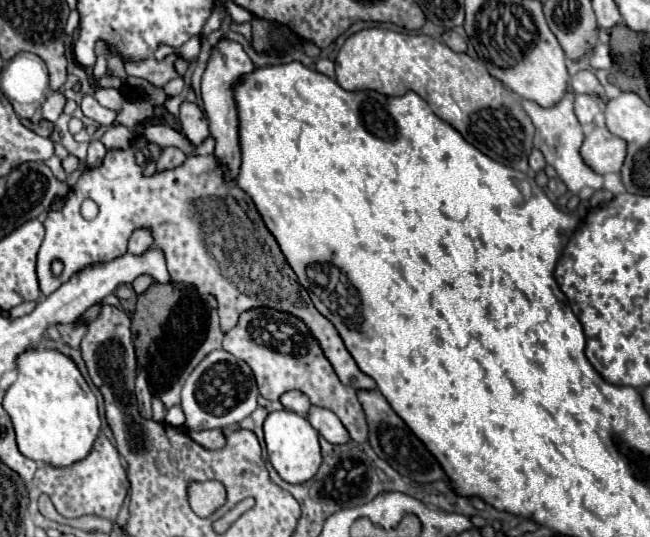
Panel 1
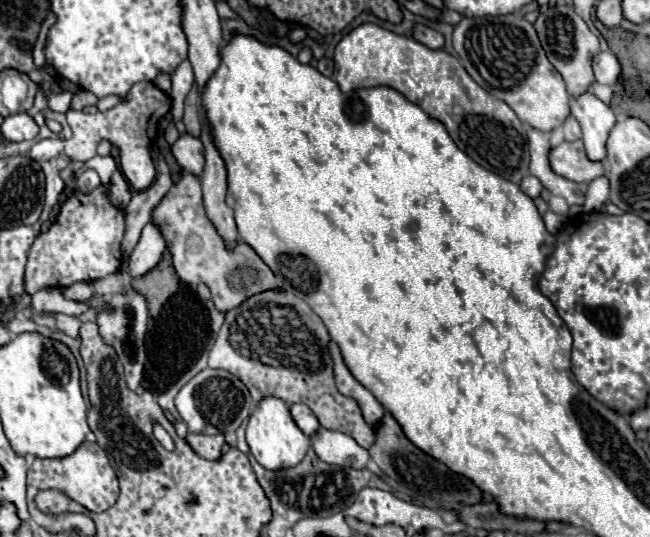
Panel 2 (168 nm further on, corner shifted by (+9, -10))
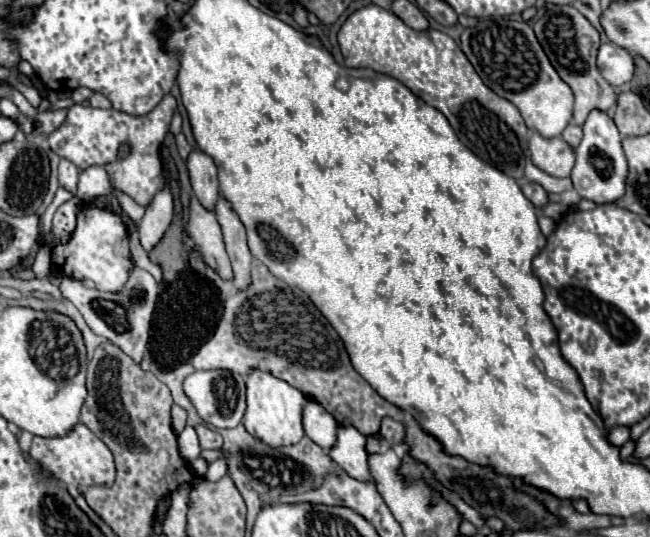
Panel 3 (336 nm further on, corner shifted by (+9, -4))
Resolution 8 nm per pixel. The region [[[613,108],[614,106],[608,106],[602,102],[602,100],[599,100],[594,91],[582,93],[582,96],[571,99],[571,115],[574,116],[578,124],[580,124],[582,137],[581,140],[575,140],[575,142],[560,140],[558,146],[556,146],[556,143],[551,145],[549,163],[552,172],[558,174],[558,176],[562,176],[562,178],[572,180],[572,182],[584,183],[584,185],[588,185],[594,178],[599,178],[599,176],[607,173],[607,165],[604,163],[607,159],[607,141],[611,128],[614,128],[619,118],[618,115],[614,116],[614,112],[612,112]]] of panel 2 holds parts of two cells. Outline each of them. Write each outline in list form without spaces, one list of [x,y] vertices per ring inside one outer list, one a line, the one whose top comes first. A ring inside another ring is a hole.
[[[594,91],[571,99],[571,115],[580,124],[581,140],[590,161],[605,162],[607,159],[609,134],[619,118],[614,116],[613,108],[599,100]]]
[[[560,140],[559,143],[558,146],[553,143],[549,151],[550,169],[558,176],[588,185],[594,178],[607,173],[604,162],[588,160],[582,140]]]

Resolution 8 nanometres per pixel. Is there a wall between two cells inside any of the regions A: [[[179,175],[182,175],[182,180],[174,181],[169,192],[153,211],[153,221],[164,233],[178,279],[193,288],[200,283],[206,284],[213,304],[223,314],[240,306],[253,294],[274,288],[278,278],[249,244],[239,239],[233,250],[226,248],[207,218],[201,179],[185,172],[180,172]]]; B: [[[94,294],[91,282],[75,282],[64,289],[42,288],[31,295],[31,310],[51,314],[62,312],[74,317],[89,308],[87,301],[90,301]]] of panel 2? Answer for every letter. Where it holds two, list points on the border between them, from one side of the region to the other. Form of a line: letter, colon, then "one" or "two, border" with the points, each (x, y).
A: one
B: two, border (61, 289), (61, 293), (66, 298), (86, 303)

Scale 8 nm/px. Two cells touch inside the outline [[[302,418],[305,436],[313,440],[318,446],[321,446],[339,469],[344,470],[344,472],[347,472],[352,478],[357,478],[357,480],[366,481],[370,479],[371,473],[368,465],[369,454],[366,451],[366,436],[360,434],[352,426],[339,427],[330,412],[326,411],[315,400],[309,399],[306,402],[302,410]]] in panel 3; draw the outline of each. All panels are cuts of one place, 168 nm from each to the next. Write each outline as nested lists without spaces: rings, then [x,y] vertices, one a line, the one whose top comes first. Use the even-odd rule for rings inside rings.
[[[309,399],[303,407],[302,418],[305,436],[321,446],[325,452],[329,451],[336,443],[337,430],[339,430],[339,425],[330,412],[315,400]]]
[[[352,426],[339,427],[336,443],[326,452],[339,469],[362,481],[371,477],[366,438]]]

